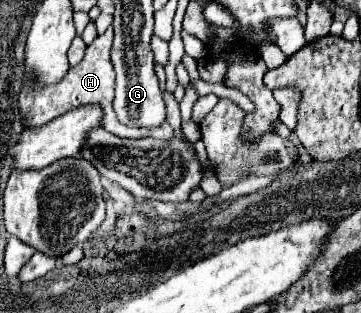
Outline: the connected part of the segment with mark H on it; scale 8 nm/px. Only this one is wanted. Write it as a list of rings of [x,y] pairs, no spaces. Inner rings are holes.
[[[109,26],[105,30],[105,34],[97,36],[85,50],[85,56],[83,60],[77,64],[77,66],[71,66],[67,70],[67,76],[57,82],[57,84],[51,84],[51,86],[37,86],[31,76],[27,78],[23,74],[23,86],[21,86],[21,94],[19,94],[19,110],[21,110],[21,122],[23,122],[23,128],[33,128],[33,126],[43,126],[47,122],[51,122],[53,118],[69,112],[69,110],[75,110],[79,106],[85,106],[85,104],[97,104],[101,106],[103,110],[103,120],[101,120],[101,126],[119,136],[119,138],[145,138],[145,136],[153,136],[153,138],[171,138],[173,136],[173,128],[163,122],[161,126],[155,126],[155,128],[131,128],[131,126],[125,126],[117,120],[115,112],[112,107],[115,92],[115,71],[113,64],[111,64],[111,58],[109,58],[109,50],[111,50],[111,42],[113,42],[113,26]]]

